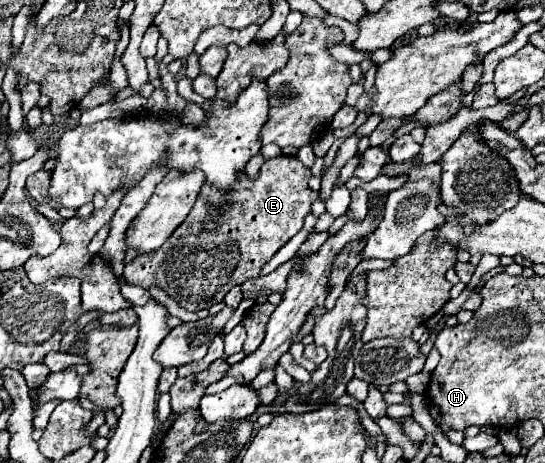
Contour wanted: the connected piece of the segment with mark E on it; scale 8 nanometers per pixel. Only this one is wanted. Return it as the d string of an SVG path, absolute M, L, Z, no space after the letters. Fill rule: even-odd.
M280 155L264 161L256 181L250 181L246 175L240 177L234 187L234 203L218 221L208 219L206 203L216 205L226 195L214 187L202 187L186 221L160 249L138 255L130 261L124 267L124 277L144 289L152 283L162 287L188 311L196 313L212 307L222 301L232 287L246 279L260 277L262 267L274 257L274 253L302 229L310 205L318 199L318 193L308 187L310 177L310 169L296 157Z

